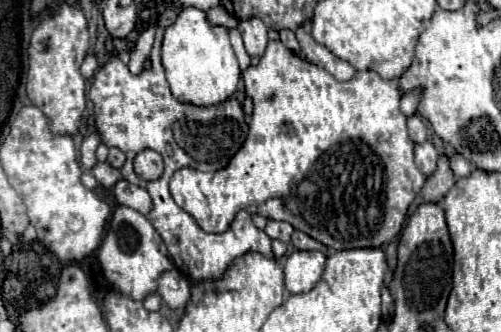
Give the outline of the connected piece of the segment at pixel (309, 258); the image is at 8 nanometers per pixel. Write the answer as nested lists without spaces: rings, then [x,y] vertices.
[[[316,250],[292,252],[284,262],[286,290],[292,294],[310,292],[324,272],[324,262],[326,262],[326,256]]]

